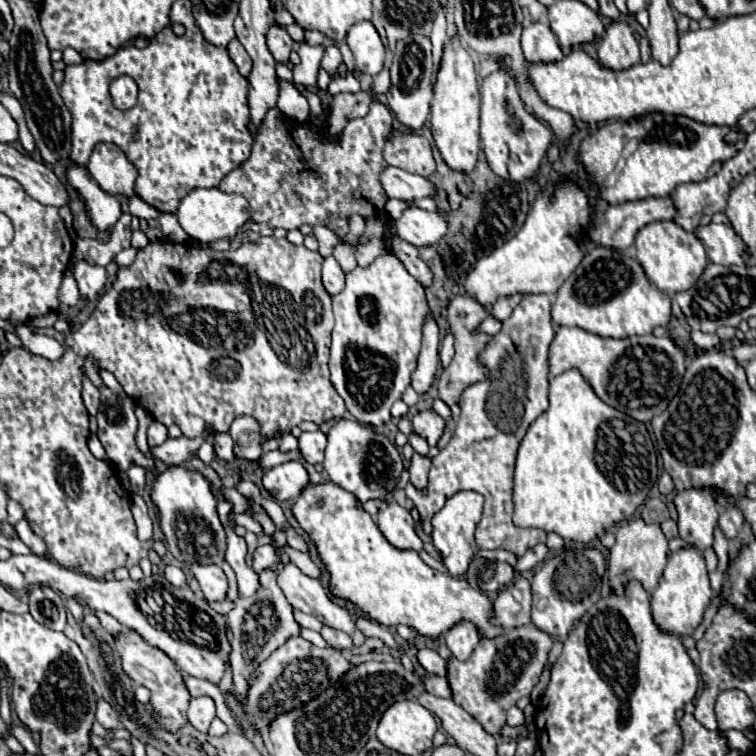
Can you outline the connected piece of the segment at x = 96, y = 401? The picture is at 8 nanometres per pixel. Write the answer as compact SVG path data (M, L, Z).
M83 375L83 403L85 403L85 407L87 407L87 411L89 411L89 415L91 417L95 417L95 413L101 409L101 393L99 393L99 389L89 381L89 377L87 375Z

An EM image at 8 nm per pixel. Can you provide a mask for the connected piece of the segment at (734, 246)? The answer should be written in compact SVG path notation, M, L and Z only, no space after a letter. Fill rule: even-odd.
M711 223L707 227L697 227L695 233L703 241L711 263L719 263L719 265L747 263L747 245L739 241L739 235L731 229L731 225Z

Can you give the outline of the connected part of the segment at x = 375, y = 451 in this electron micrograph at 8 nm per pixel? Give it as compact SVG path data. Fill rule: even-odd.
M339 419L335 427L327 433L327 449L323 467L333 483L343 487L345 491L353 493L359 503L369 499L387 501L387 493L397 487L397 481L403 473L403 459L397 447L381 433L375 433L371 427L365 427L357 421Z

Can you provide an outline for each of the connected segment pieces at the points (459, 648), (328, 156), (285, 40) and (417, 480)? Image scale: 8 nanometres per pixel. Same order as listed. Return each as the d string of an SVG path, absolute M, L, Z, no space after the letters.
M467 621L455 625L445 635L447 647L451 649L453 657L459 659L459 661L467 661L467 657L471 657L471 653L475 651L475 645L479 643L479 639L481 639L479 631L475 629L473 623L467 623Z
M373 99L369 113L361 119L349 121L345 131L341 133L341 137L333 143L323 133L309 131L303 125L285 119L281 115L281 111L275 107L267 113L267 117L255 137L251 157L243 165L239 165L239 169L231 171L221 181L219 189L225 193L239 193L247 199L251 223L263 223L267 227L281 227L287 231L297 229L301 223L325 225L327 217L333 213L345 217L345 219L351 219L351 215L361 215L367 223L365 231L363 231L365 243L355 249L355 257L357 257L357 263L361 267L365 267L375 257L379 257L383 253L393 253L391 247L387 245L385 237L387 237L387 233L395 233L395 229L393 227L387 229L383 225L383 219L387 217L387 213L383 209L387 195L379 183L379 173L387 167L387 161L383 159L383 145L385 145L385 135L391 131L391 127L393 127L393 117L391 117L389 109L383 103L379 103L377 99Z
M273 23L267 31L267 47L271 51L271 55L285 63L289 59L289 53L293 49L293 39L289 37L289 33L285 31L285 27L281 27L279 23Z
M417 453L413 455L409 473L411 473L411 483L413 483L419 491L427 489L427 473L429 473L429 467L431 467L431 459L427 459L427 457L423 457L423 455L417 455Z

